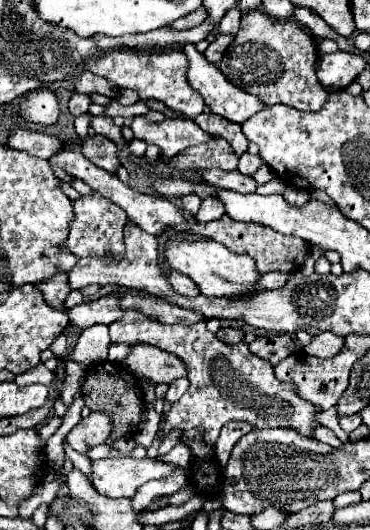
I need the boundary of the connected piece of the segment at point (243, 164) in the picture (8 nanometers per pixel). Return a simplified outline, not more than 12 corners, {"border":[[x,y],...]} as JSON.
{"border":[[242,154],[238,170],[242,174],[254,174],[262,164],[260,156]]}

